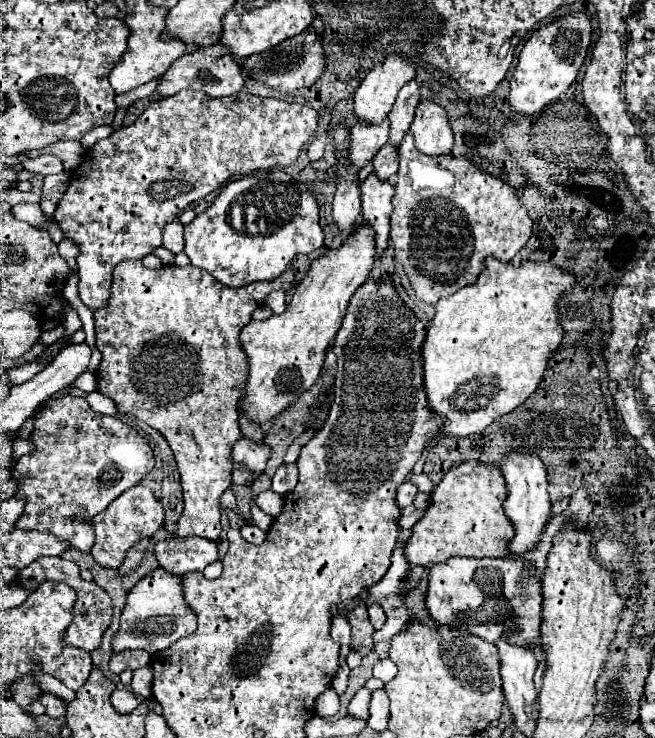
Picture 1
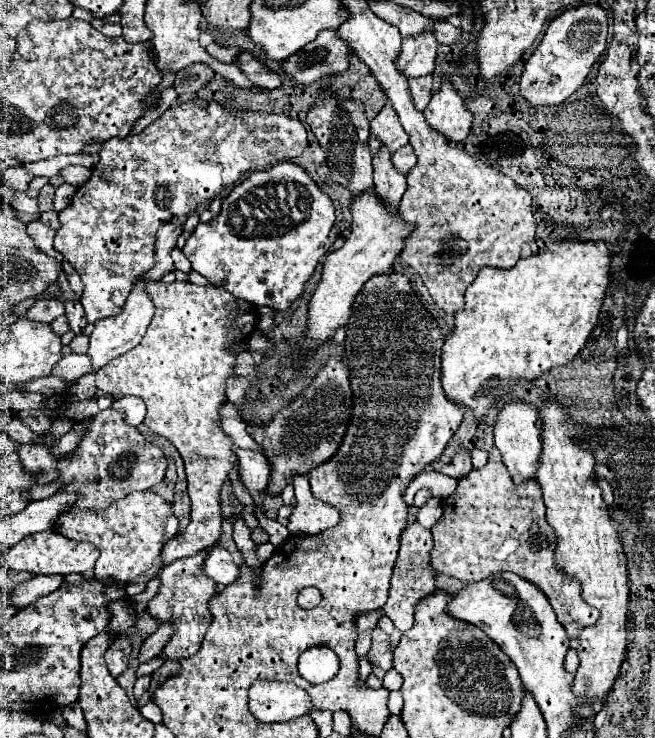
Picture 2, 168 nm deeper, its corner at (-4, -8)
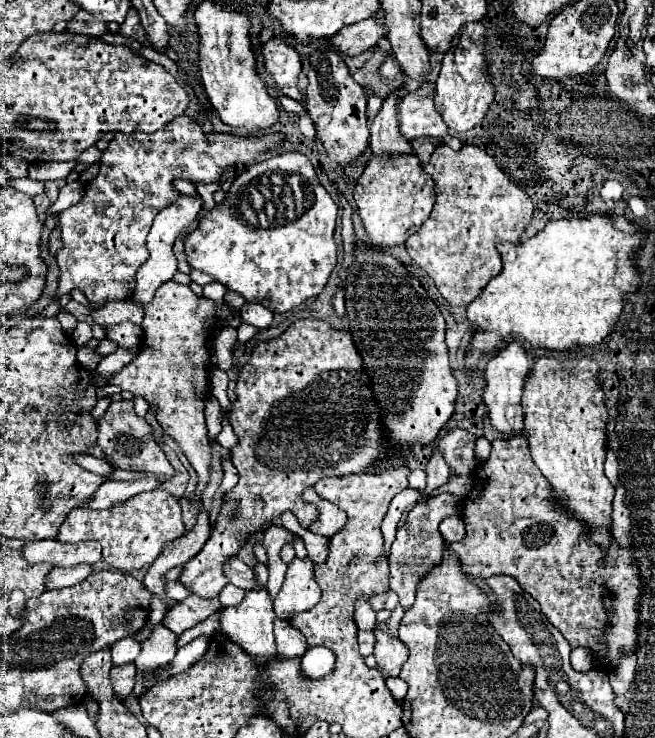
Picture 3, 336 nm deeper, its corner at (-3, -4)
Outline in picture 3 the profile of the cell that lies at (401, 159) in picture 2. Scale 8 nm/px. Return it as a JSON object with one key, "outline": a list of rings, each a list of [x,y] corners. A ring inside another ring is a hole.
{"outline":[[[420,137],[420,139],[412,139],[412,149],[414,153],[420,157],[420,161],[426,165],[430,155],[436,151],[436,147],[444,145],[442,139],[430,139],[430,137]]]}

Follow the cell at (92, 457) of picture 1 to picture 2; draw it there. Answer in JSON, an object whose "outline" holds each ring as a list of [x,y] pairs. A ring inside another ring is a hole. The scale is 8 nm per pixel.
{"outline":[[[105,409],[91,419],[85,419],[83,423],[87,423],[87,431],[81,437],[79,445],[75,447],[75,451],[63,455],[55,465],[59,475],[53,483],[61,483],[59,493],[77,491],[79,495],[79,499],[71,507],[99,511],[133,491],[145,491],[163,481],[167,469],[163,451],[145,441],[137,427],[127,425],[121,413]]]}

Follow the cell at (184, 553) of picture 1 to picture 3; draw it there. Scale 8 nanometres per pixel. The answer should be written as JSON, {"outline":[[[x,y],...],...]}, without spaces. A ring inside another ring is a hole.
{"outline":[[[238,557],[234,559],[228,559],[224,563],[224,571],[226,571],[226,577],[232,585],[244,589],[244,591],[254,591],[254,587],[258,587],[258,581],[254,579],[254,569],[248,567],[244,561],[240,561]]]}

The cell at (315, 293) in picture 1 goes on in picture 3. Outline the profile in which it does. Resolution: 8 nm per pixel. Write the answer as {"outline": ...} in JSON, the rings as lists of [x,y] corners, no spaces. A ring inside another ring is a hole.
{"outline":[[[414,153],[390,159],[374,155],[354,187],[354,199],[372,241],[398,245],[414,235],[428,219],[436,201],[436,183],[422,171],[422,163]]]}

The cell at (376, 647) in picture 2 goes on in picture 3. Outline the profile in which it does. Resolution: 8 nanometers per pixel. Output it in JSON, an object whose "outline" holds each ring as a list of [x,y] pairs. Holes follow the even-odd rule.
{"outline":[[[376,629],[376,647],[374,657],[378,661],[378,669],[388,677],[398,677],[402,665],[408,659],[408,647],[388,633]]]}

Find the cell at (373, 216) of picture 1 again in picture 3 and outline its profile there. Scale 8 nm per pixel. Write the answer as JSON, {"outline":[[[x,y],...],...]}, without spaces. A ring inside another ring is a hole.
{"outline":[[[396,89],[386,97],[370,125],[370,149],[374,155],[390,157],[412,151],[410,141],[398,133],[398,99],[400,91]]]}

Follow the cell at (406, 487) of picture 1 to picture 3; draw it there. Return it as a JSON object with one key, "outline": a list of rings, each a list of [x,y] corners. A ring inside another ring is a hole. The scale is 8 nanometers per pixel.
{"outline":[[[440,449],[432,451],[428,465],[426,465],[426,475],[428,475],[428,483],[426,483],[426,489],[424,489],[426,495],[430,495],[436,487],[444,485],[450,479],[450,467],[446,465]]]}

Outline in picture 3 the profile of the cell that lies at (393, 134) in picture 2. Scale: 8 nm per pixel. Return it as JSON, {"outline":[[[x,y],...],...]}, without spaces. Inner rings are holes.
{"outline":[[[424,83],[420,89],[410,91],[402,97],[400,105],[400,131],[406,139],[416,137],[440,137],[454,150],[460,150],[463,143],[451,137],[446,123],[434,109],[434,83]]]}

